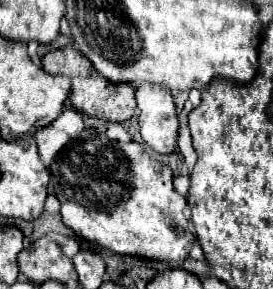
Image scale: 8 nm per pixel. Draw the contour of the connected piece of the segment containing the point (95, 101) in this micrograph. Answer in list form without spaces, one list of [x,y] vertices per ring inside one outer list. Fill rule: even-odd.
[[[73,45],[61,47],[57,51],[49,51],[47,55],[41,57],[41,65],[47,73],[51,75],[67,75],[71,79],[71,95],[69,101],[75,109],[81,113],[87,113],[97,119],[107,119],[107,121],[127,121],[137,113],[137,103],[135,103],[135,89],[129,83],[109,83],[103,79],[95,67],[83,55],[73,49]]]

